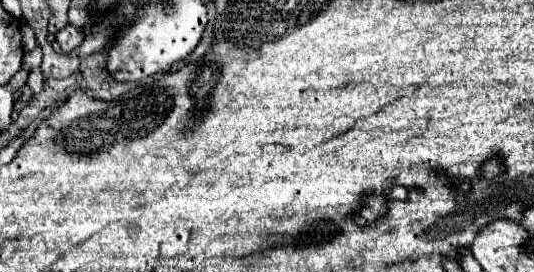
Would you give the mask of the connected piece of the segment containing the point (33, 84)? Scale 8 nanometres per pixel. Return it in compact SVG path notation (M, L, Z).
M41 68L31 70L29 80L27 80L27 86L31 88L31 92L33 92L33 94L39 94L39 90L43 88L43 74L41 74Z

